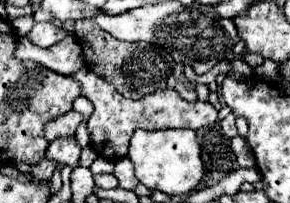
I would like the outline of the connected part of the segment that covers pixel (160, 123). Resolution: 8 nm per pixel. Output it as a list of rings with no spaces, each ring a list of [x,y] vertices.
[[[81,69],[77,71],[75,79],[83,87],[83,97],[87,97],[95,107],[87,123],[91,133],[91,145],[101,157],[111,161],[123,159],[127,155],[129,139],[135,129],[169,129],[169,127],[201,129],[201,127],[211,127],[217,123],[217,109],[211,103],[201,103],[201,101],[187,103],[171,89],[155,91],[139,101],[133,101],[133,99],[125,99],[111,83],[105,83],[93,71]]]

